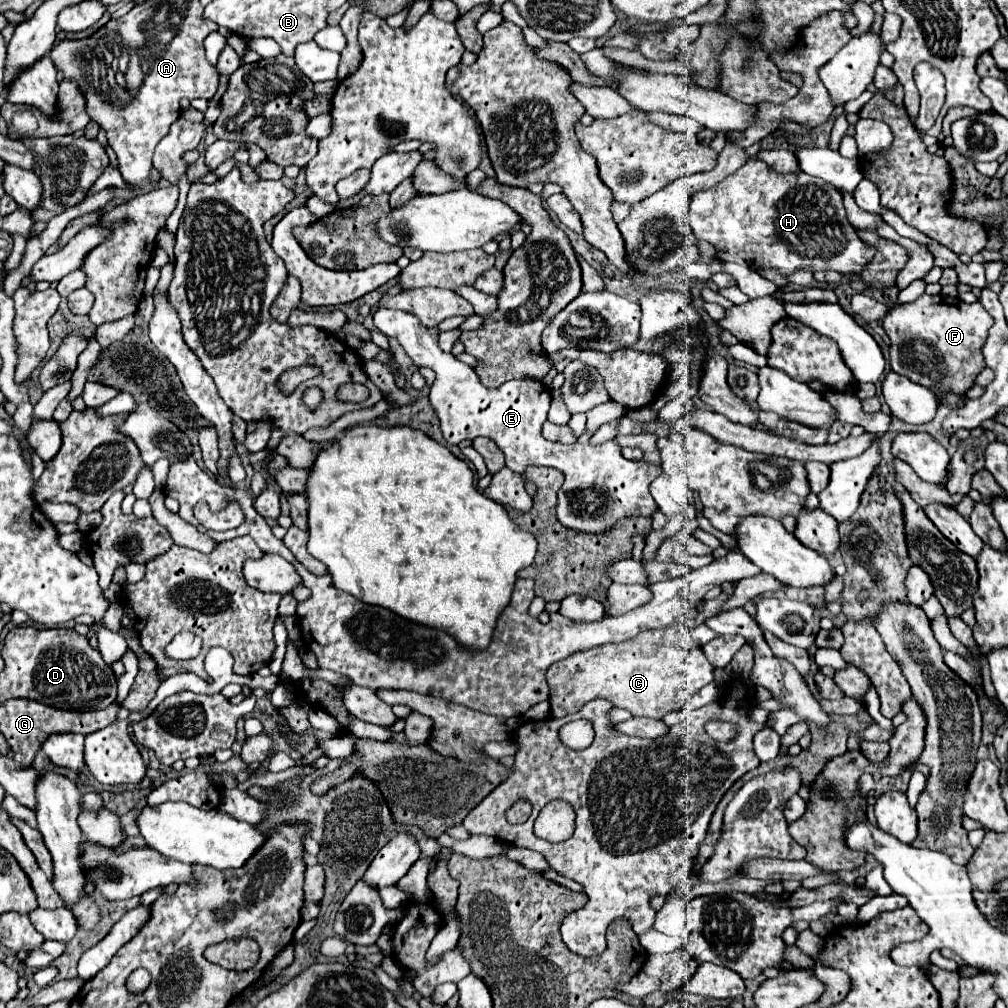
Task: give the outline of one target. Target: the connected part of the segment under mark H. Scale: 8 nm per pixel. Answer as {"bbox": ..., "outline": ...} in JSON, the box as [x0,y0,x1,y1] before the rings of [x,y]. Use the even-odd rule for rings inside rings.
{"bbox":[687,157,875,275],"outline":[[[749,157],[747,163],[731,173],[731,177],[725,177],[723,183],[695,193],[695,197],[691,197],[691,211],[687,219],[695,237],[709,241],[721,261],[751,261],[753,269],[773,267],[781,275],[819,269],[837,271],[843,275],[859,273],[859,269],[863,269],[863,265],[867,265],[867,261],[871,261],[871,257],[875,255],[875,249],[871,249],[871,245],[865,245],[865,241],[861,241],[857,231],[847,221],[843,197],[837,189],[807,173],[775,173],[757,157]]]}

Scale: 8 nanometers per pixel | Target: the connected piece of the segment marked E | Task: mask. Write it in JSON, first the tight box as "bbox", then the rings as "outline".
{"bbox":[373,307,661,533],"outline":[[[379,307],[373,313],[373,325],[383,335],[397,339],[417,367],[429,367],[437,373],[437,381],[431,385],[429,401],[439,417],[441,433],[447,443],[457,445],[463,439],[489,437],[503,451],[505,465],[511,471],[521,475],[529,465],[545,465],[555,467],[565,475],[565,483],[557,491],[555,507],[555,515],[563,527],[581,533],[607,533],[607,529],[613,529],[623,517],[653,515],[659,509],[649,493],[649,483],[661,475],[661,467],[625,459],[615,441],[601,445],[563,445],[543,437],[541,425],[547,421],[551,395],[541,381],[513,379],[497,389],[487,389],[481,385],[473,367],[439,349],[437,337],[433,337],[417,317]]]}

